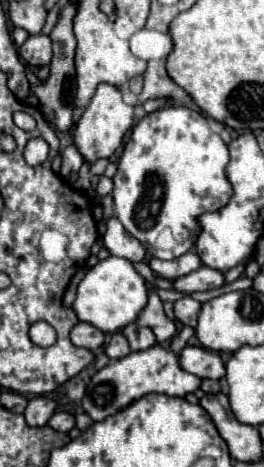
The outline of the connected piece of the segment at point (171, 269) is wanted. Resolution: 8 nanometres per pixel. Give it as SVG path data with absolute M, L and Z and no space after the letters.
M189 250L187 254L175 258L175 260L169 260L169 262L159 260L159 258L151 258L149 266L151 266L151 270L157 272L159 276L163 276L163 278L167 278L167 280L177 280L177 278L181 278L181 276L185 276L185 274L201 268L203 264L201 264L197 252Z

